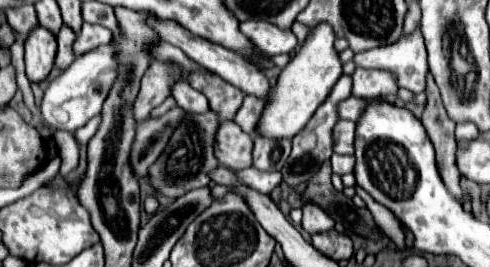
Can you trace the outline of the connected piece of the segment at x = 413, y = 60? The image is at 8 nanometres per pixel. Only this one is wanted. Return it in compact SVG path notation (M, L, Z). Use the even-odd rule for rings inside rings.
M416 28L408 36L402 36L400 40L396 40L396 44L360 52L354 60L360 68L380 68L396 72L398 86L408 88L414 94L422 92L426 86L428 60L420 28Z

